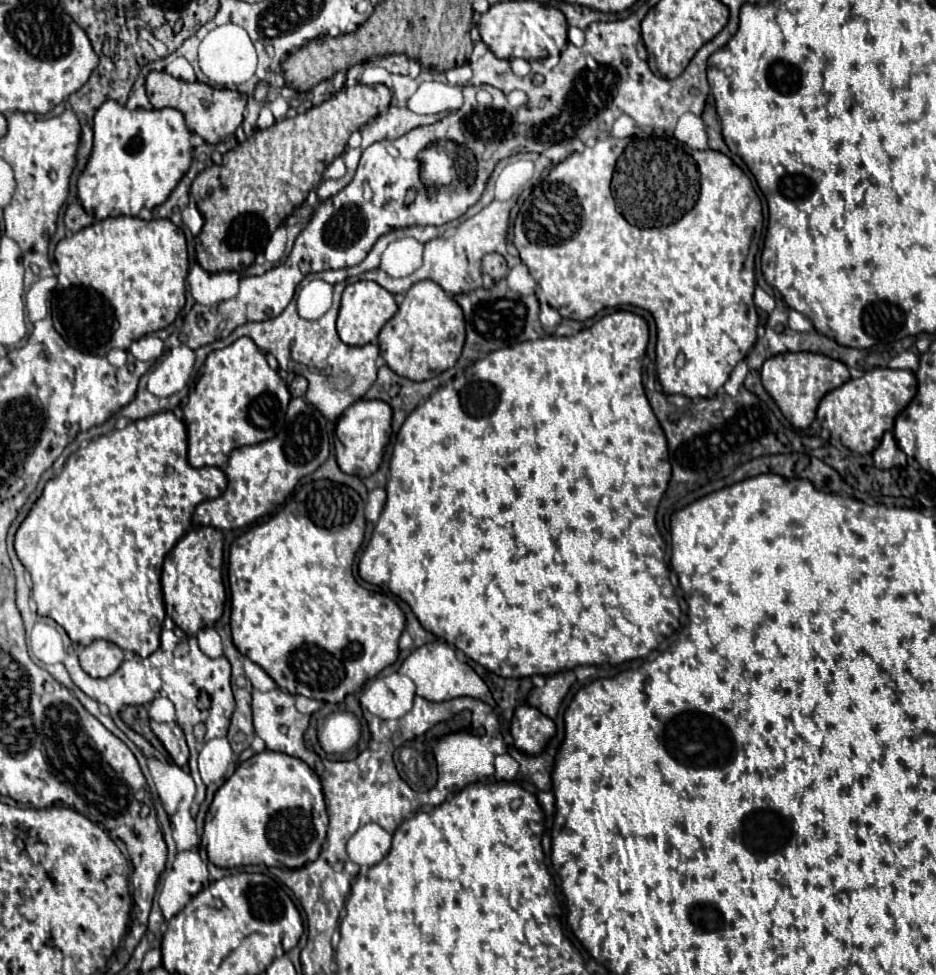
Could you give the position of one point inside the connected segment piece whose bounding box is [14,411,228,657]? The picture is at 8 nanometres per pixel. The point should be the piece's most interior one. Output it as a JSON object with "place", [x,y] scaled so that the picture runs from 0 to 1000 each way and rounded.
{"place":[100,557]}

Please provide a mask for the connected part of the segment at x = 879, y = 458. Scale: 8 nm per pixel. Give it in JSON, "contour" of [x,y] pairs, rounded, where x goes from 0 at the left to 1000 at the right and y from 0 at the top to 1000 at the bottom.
{"contour":[[[949,444],[944,448],[942,458],[938,458],[938,463],[934,467],[936,467],[936,479],[938,481],[951,481],[951,479],[968,475],[964,463],[959,463],[959,458],[957,458],[957,452],[955,452],[953,444]]]}

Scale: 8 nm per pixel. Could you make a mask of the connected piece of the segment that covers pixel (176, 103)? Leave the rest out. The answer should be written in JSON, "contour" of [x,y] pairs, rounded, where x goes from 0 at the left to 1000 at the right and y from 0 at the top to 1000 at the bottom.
{"contour":[[[160,73],[156,79],[156,95],[160,102],[160,108],[165,112],[175,112],[175,110],[186,110],[190,112],[197,122],[199,128],[205,136],[214,138],[220,147],[235,147],[239,145],[244,138],[248,138],[261,122],[261,112],[263,112],[263,99],[254,93],[246,93],[246,91],[229,91],[224,87],[218,85],[199,85],[194,81],[188,81],[175,73]]]}

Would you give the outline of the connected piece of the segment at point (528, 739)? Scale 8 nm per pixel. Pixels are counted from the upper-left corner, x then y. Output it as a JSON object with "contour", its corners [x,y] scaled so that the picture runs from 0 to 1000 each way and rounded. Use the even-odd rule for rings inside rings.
{"contour":[[[558,723],[549,731],[545,752],[549,756],[551,768],[558,768],[562,774],[577,774],[585,764],[585,758],[592,756],[594,744],[590,737],[573,729],[573,725]]]}

